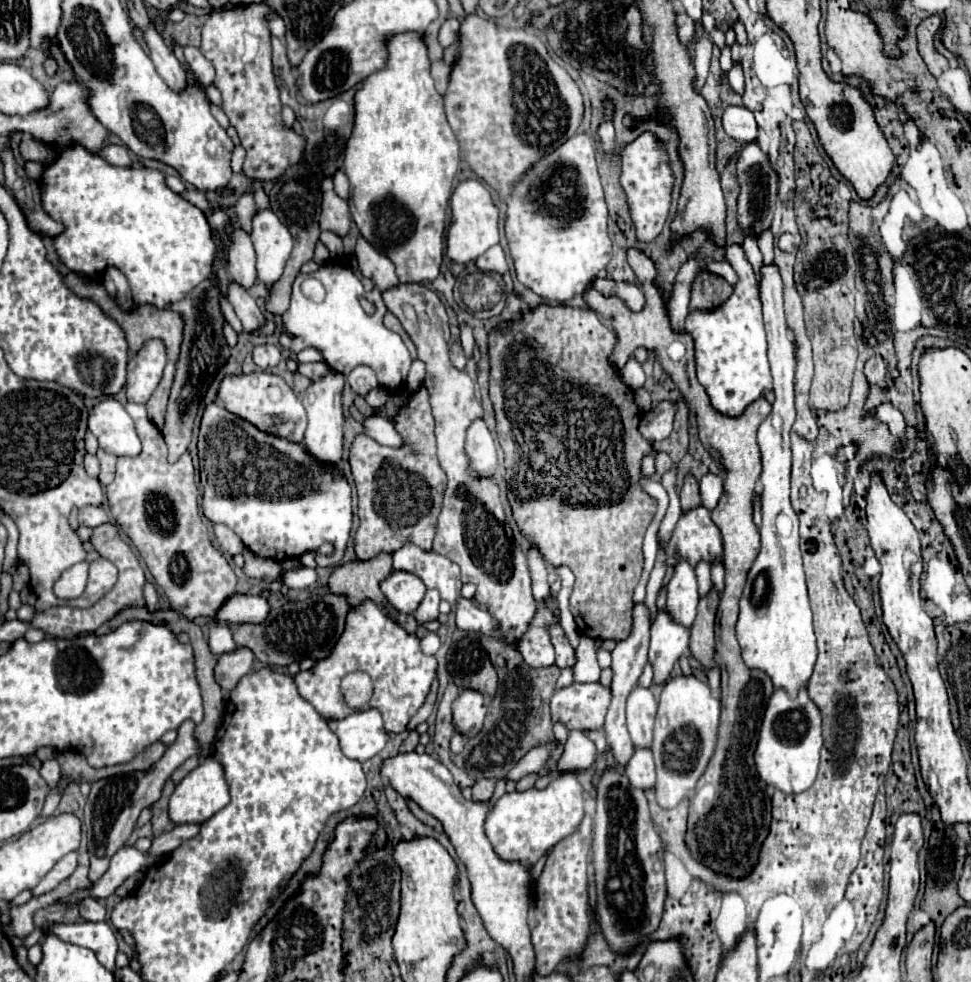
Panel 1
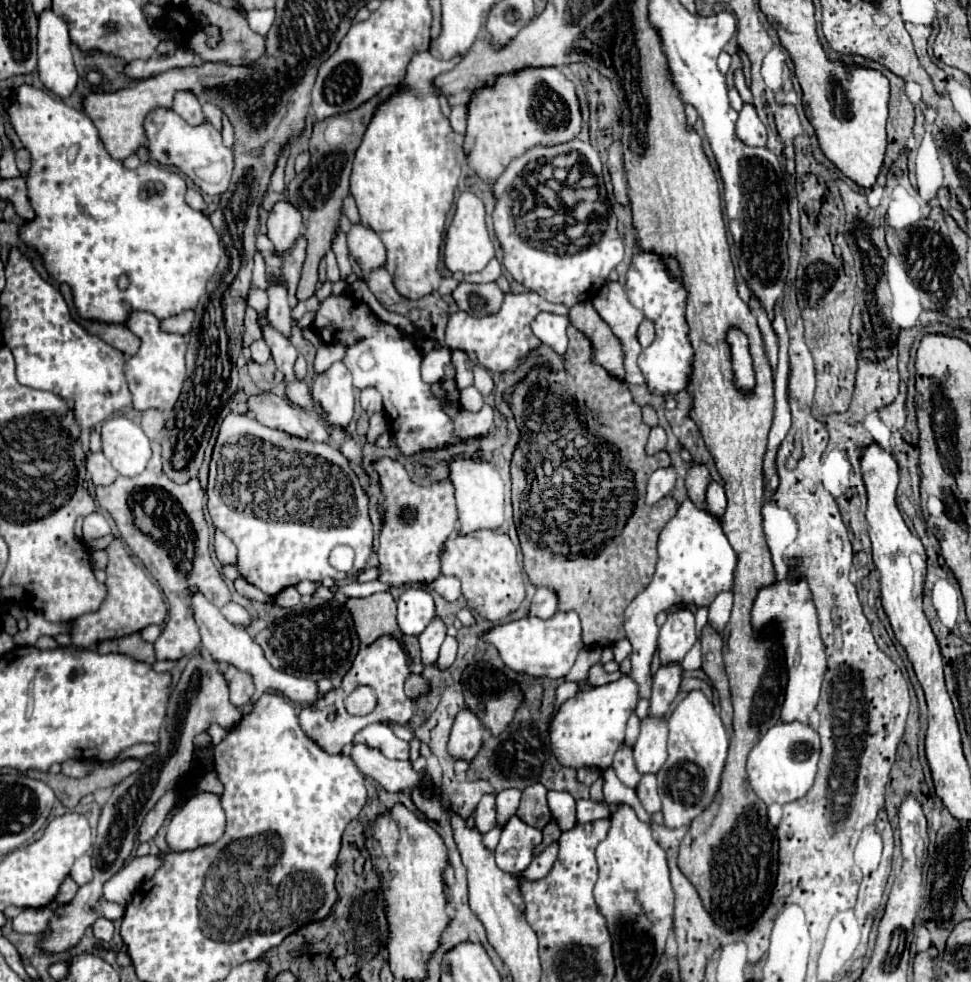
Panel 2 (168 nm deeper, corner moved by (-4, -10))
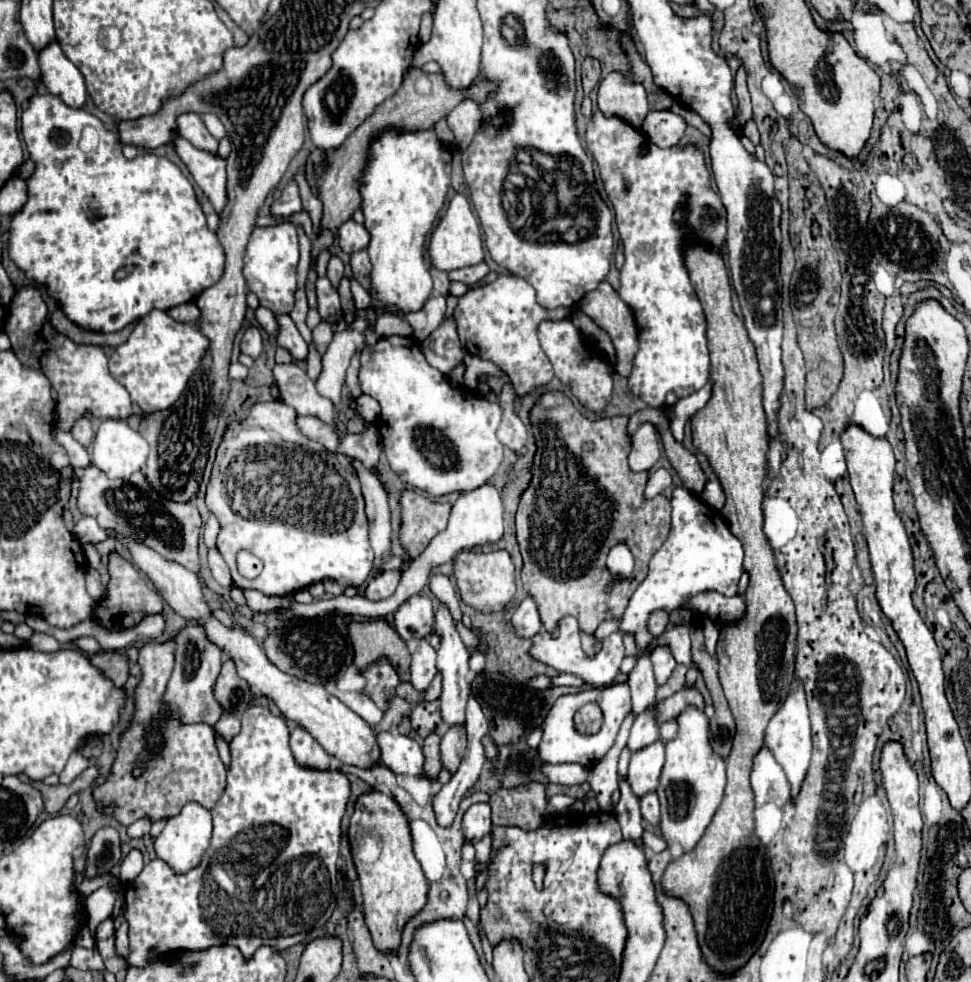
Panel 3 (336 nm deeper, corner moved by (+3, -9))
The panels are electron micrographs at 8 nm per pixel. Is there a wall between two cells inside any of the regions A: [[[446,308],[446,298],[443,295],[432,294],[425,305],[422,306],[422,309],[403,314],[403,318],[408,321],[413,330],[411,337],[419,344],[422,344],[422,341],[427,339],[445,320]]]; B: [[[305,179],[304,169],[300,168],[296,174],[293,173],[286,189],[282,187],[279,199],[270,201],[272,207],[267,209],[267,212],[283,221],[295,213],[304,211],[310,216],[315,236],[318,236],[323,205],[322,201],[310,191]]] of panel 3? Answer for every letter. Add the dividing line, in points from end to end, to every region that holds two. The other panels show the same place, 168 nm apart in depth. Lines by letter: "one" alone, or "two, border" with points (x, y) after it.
A: one
B: two, border (292, 175), (298, 187), (297, 191), (303, 210)

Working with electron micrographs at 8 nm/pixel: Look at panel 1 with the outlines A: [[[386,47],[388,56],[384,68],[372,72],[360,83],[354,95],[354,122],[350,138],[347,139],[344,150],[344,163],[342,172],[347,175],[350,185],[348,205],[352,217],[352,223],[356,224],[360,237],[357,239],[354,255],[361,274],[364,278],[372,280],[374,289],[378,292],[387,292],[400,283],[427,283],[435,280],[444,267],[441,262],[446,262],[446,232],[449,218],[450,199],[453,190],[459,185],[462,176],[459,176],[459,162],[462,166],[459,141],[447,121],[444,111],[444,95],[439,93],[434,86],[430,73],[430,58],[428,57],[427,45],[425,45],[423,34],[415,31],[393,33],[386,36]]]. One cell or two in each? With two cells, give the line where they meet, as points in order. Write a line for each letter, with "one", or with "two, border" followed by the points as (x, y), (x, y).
A: two, border (360, 237), (362, 236), (366, 239), (394, 265), (399, 283)

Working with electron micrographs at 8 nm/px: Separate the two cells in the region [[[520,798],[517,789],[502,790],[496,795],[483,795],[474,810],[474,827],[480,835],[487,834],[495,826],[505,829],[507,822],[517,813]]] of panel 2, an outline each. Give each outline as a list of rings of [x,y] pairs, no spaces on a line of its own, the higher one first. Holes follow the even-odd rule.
[[[517,789],[502,790],[496,794],[496,826],[505,829],[513,815],[516,815],[521,794]]]
[[[483,795],[481,801],[474,810],[474,827],[480,833],[485,835],[496,826],[496,795]]]

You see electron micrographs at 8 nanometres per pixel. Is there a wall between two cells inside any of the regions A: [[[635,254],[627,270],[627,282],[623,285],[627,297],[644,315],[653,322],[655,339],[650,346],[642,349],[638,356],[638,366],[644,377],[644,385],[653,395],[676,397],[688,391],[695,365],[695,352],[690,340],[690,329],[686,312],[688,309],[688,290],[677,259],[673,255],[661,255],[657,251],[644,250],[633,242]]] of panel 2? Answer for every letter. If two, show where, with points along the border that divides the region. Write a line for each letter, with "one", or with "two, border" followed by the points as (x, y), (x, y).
A: one

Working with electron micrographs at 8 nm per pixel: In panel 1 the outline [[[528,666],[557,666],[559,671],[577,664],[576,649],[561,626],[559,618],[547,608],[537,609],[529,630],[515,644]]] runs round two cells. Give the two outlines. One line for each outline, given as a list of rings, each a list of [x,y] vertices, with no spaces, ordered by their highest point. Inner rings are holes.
[[[547,608],[535,611],[529,630],[515,644],[516,651],[520,652],[528,666],[554,666],[555,652],[546,627],[558,620],[559,618]]]
[[[556,621],[553,624],[546,627],[549,633],[551,642],[555,652],[555,664],[559,668],[559,671],[564,668],[573,668],[577,664],[576,649],[571,646],[569,639],[561,626],[560,621]]]

